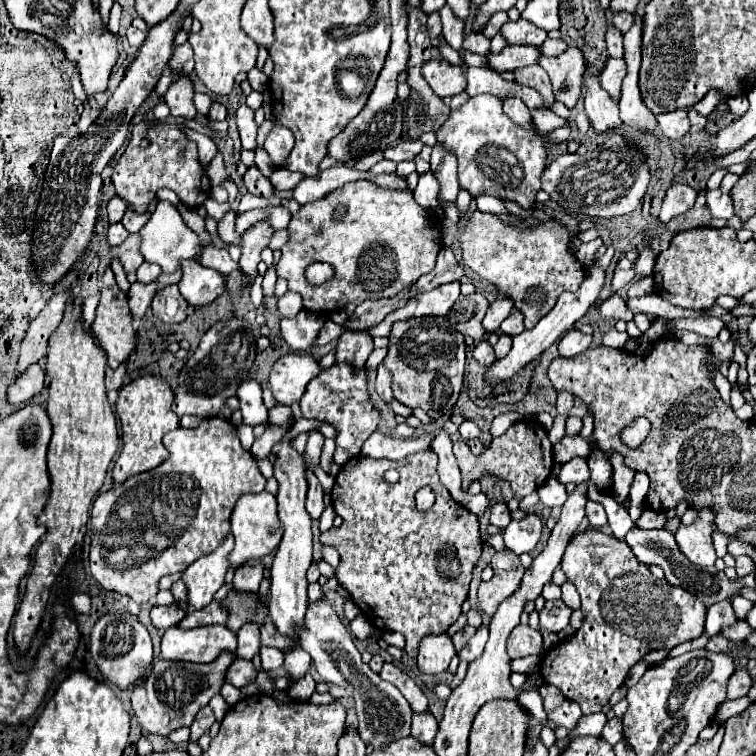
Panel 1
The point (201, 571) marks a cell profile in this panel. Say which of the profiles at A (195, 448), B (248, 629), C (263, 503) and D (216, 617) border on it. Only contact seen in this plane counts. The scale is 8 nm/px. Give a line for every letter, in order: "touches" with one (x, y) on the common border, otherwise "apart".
A: touches (205, 554)
B: apart
C: touches (231, 549)
D: touches (201, 608)

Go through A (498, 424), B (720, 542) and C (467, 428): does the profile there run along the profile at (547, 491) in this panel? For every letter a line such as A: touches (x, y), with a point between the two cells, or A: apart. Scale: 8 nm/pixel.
A: apart
B: apart
C: apart

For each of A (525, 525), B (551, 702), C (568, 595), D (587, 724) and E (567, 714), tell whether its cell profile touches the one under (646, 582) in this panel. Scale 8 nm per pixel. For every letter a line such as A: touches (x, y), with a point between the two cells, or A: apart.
A: apart
B: touches (557, 688)
C: touches (577, 591)
D: touches (592, 713)
E: touches (577, 704)

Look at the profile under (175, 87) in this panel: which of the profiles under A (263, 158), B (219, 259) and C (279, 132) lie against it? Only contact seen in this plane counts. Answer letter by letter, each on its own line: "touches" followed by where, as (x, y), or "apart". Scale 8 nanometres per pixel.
A: apart
B: apart
C: apart

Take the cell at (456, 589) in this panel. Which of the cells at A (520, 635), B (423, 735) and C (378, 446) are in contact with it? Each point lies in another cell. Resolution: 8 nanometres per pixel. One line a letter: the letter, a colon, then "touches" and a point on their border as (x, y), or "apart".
A: apart
B: apart
C: touches (391, 459)

